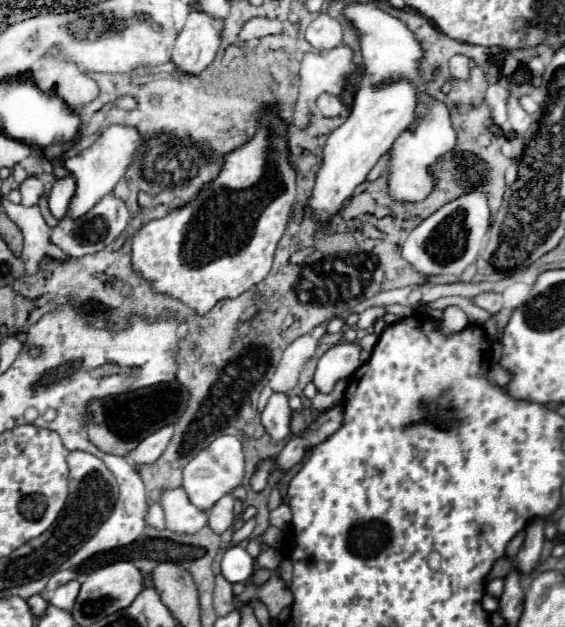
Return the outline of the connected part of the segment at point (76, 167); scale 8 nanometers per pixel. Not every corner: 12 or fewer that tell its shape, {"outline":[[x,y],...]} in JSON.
{"outline":[[113,125],[65,161],[79,219],[137,159],[141,134]]}

